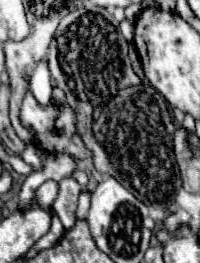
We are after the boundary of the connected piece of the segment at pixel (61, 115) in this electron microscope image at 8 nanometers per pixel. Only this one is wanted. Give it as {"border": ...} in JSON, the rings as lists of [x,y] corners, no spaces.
{"border":[[[28,88],[26,94],[24,94],[24,100],[22,100],[22,106],[20,106],[20,122],[22,122],[22,126],[26,126],[32,132],[36,144],[48,154],[62,152],[62,154],[70,154],[74,160],[84,160],[84,158],[92,156],[90,150],[86,148],[86,144],[82,142],[82,138],[76,132],[76,114],[68,106],[66,96],[60,88],[52,90],[52,100],[50,100],[48,108],[42,108],[36,102],[36,98],[32,96],[32,90]]]}

